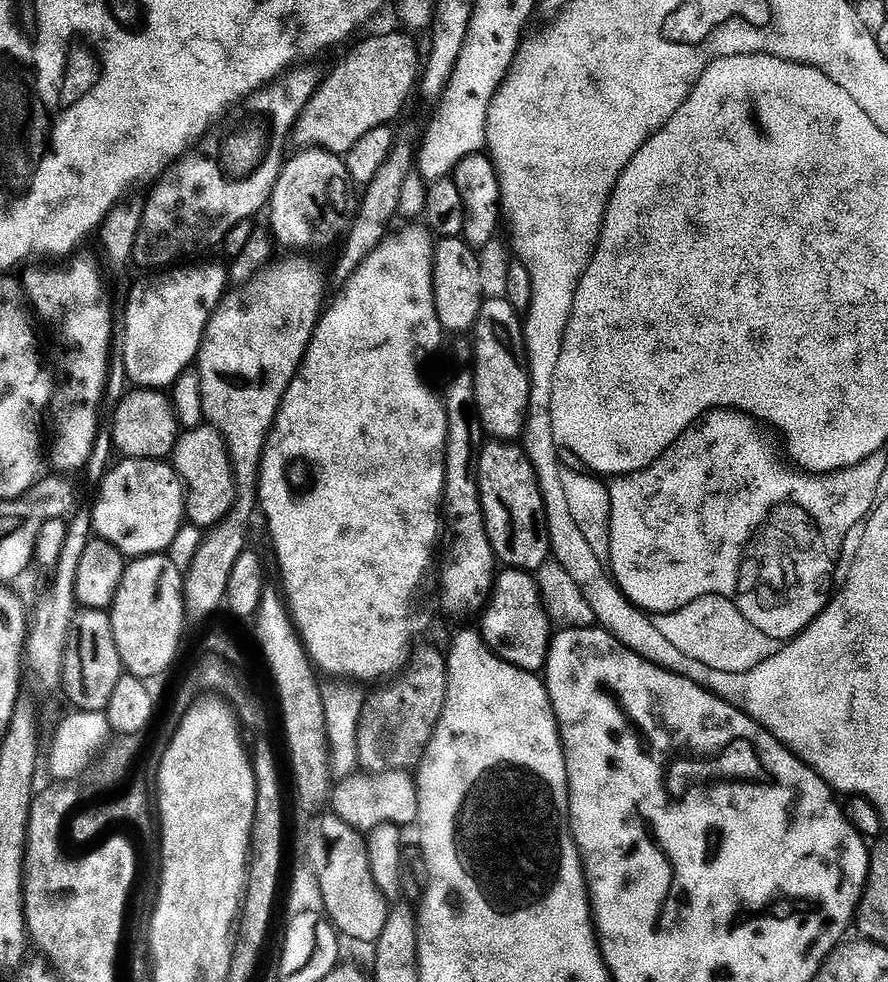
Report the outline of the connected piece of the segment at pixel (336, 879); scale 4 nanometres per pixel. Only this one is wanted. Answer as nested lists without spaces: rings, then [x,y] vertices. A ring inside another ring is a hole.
[[[334,814],[323,815],[318,828],[326,840],[326,858],[317,877],[325,913],[336,930],[341,928],[340,922],[348,922],[356,914],[378,914],[378,910],[390,910],[390,904],[373,880],[365,837]],[[336,914],[340,914],[340,920],[336,920]]]

